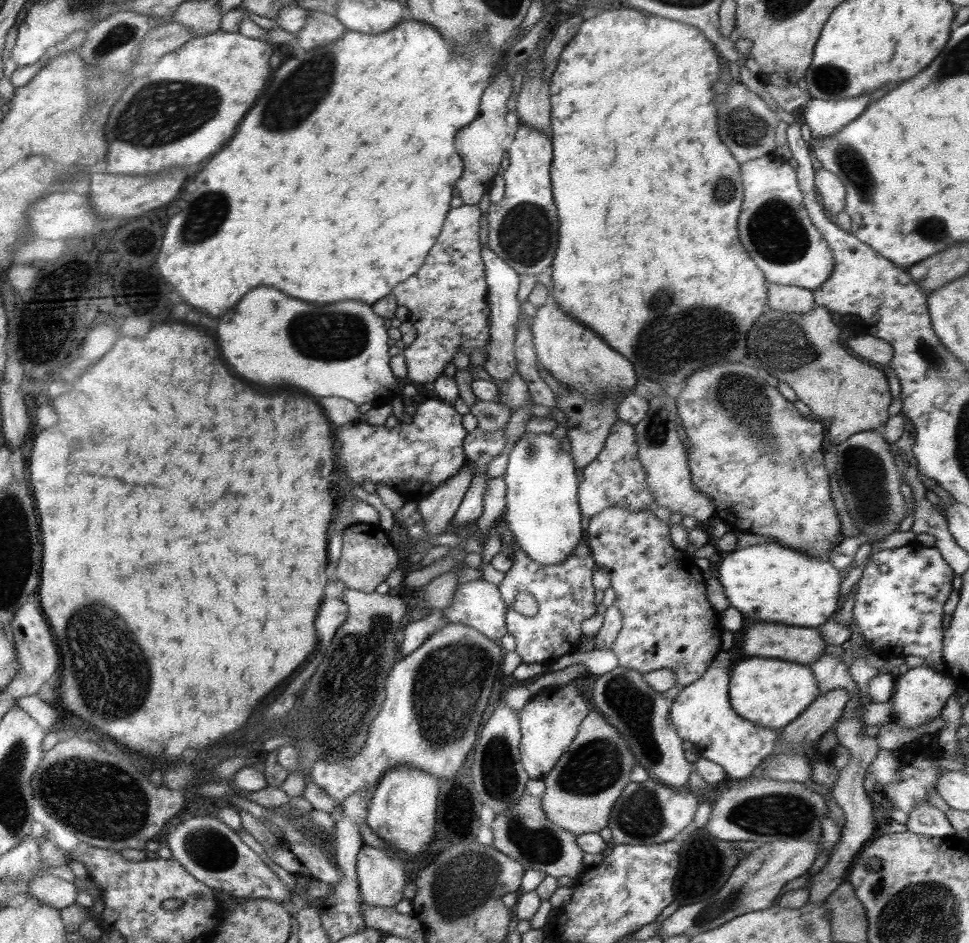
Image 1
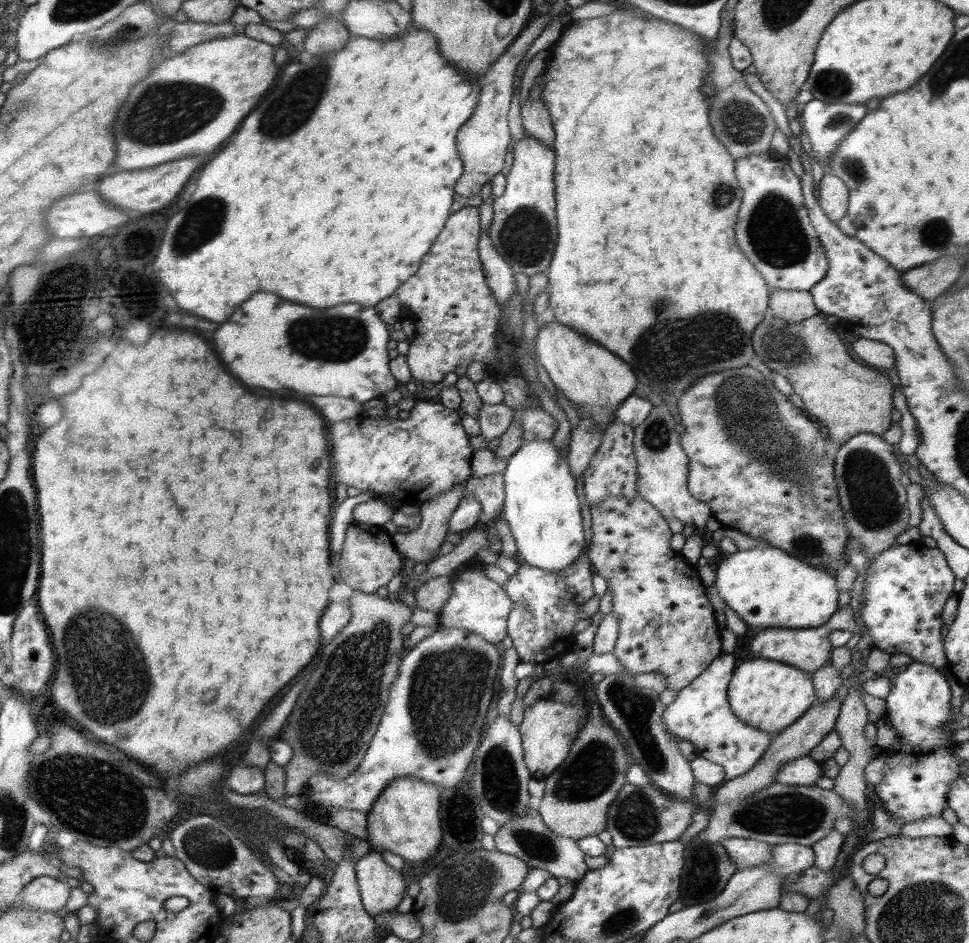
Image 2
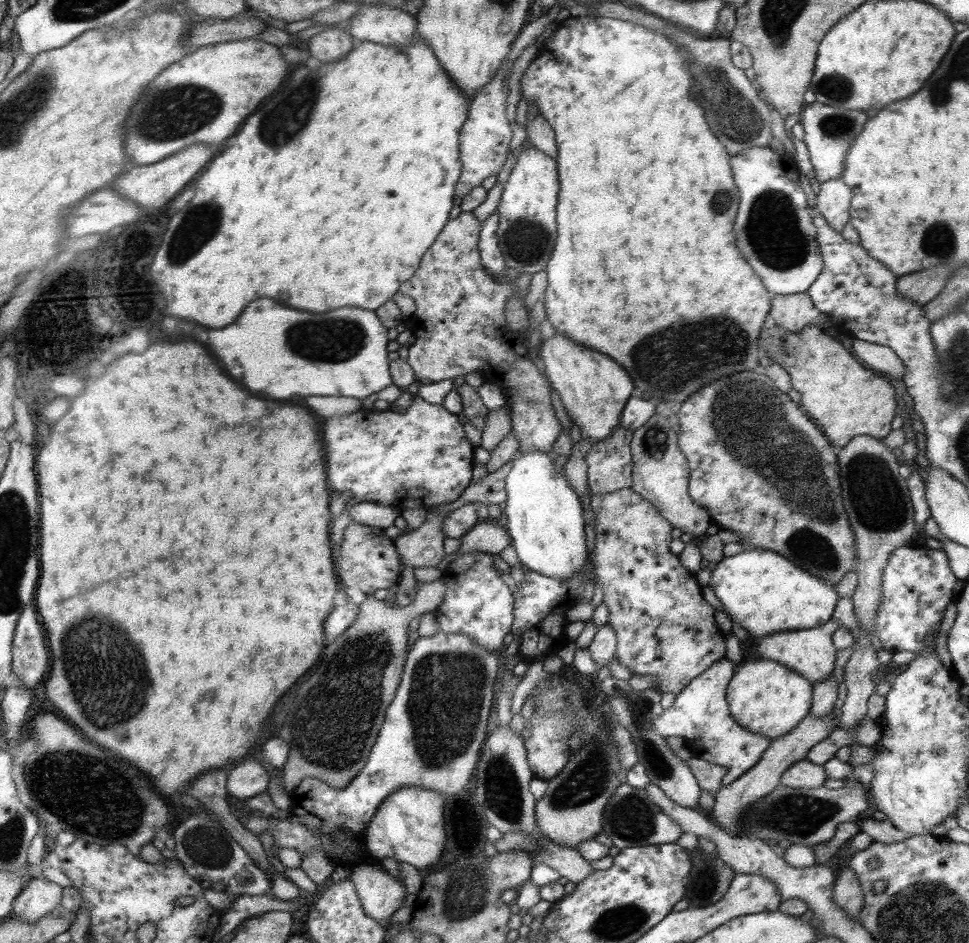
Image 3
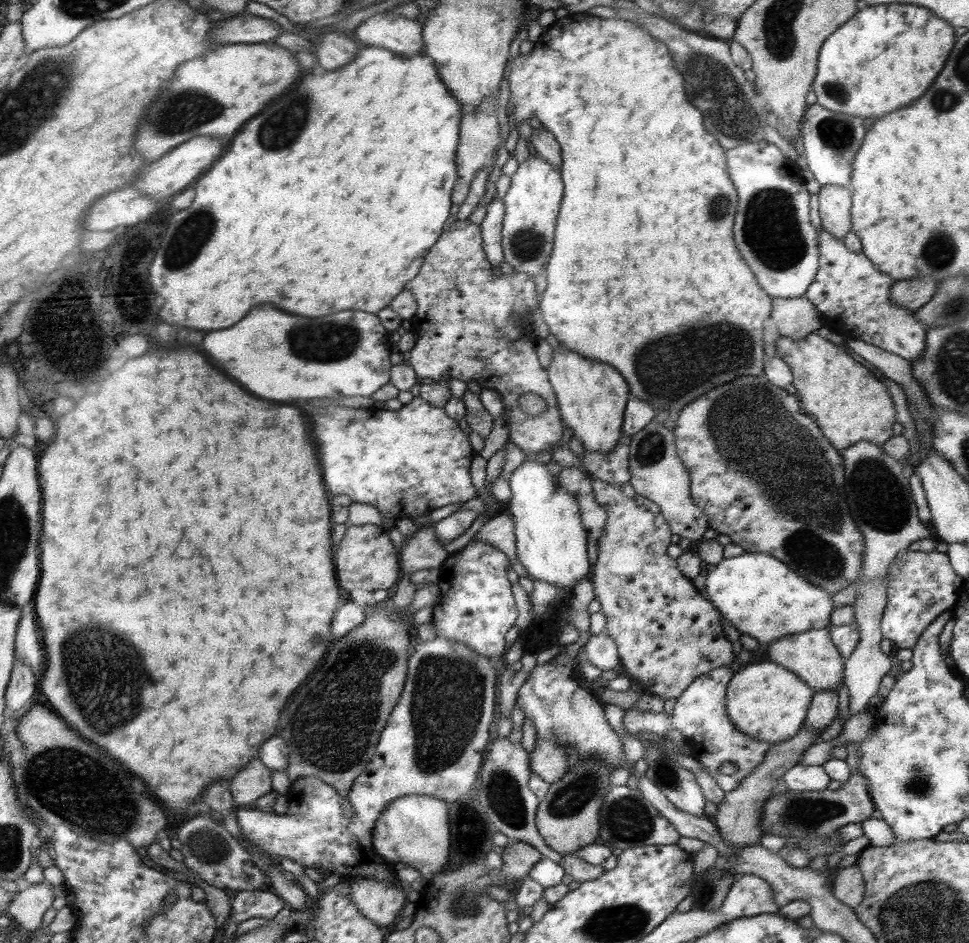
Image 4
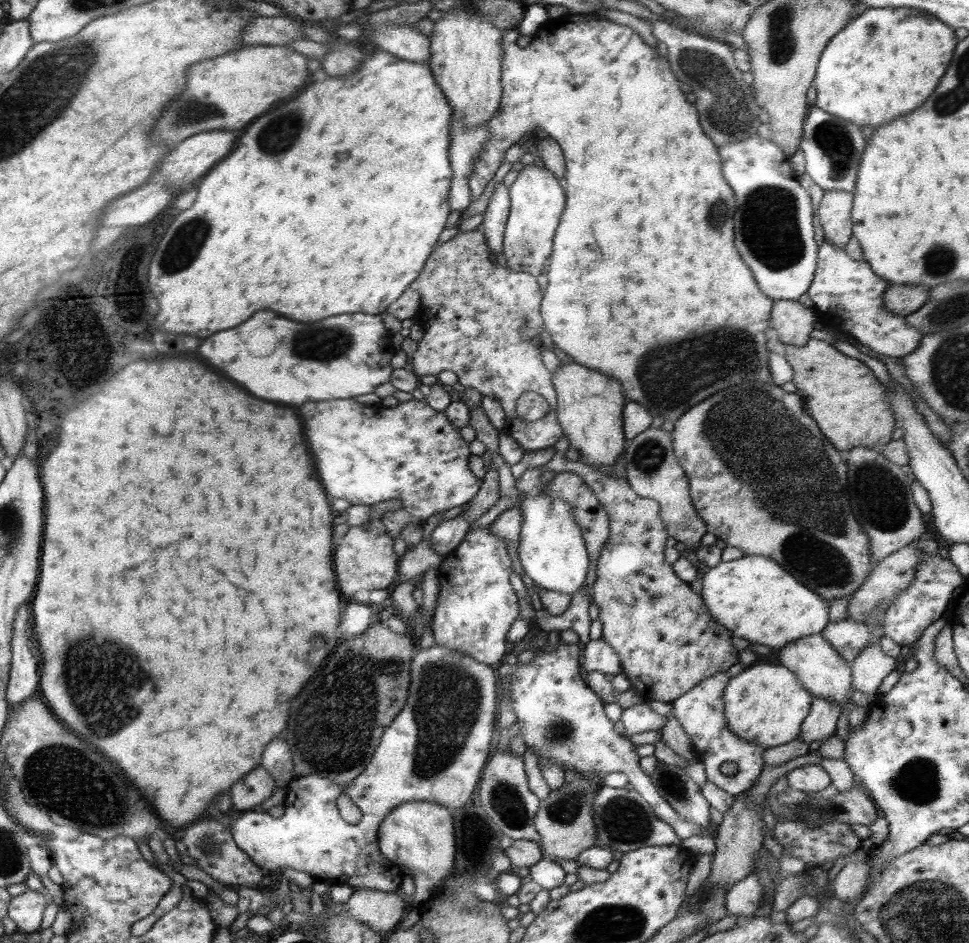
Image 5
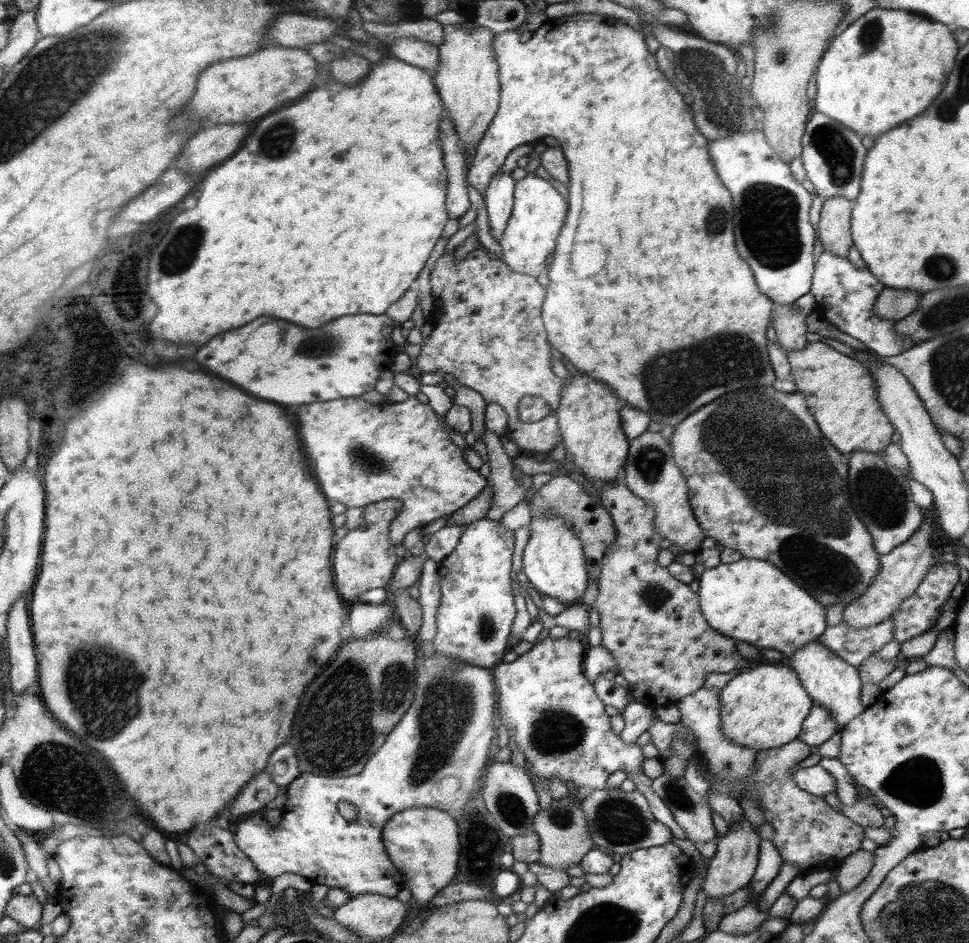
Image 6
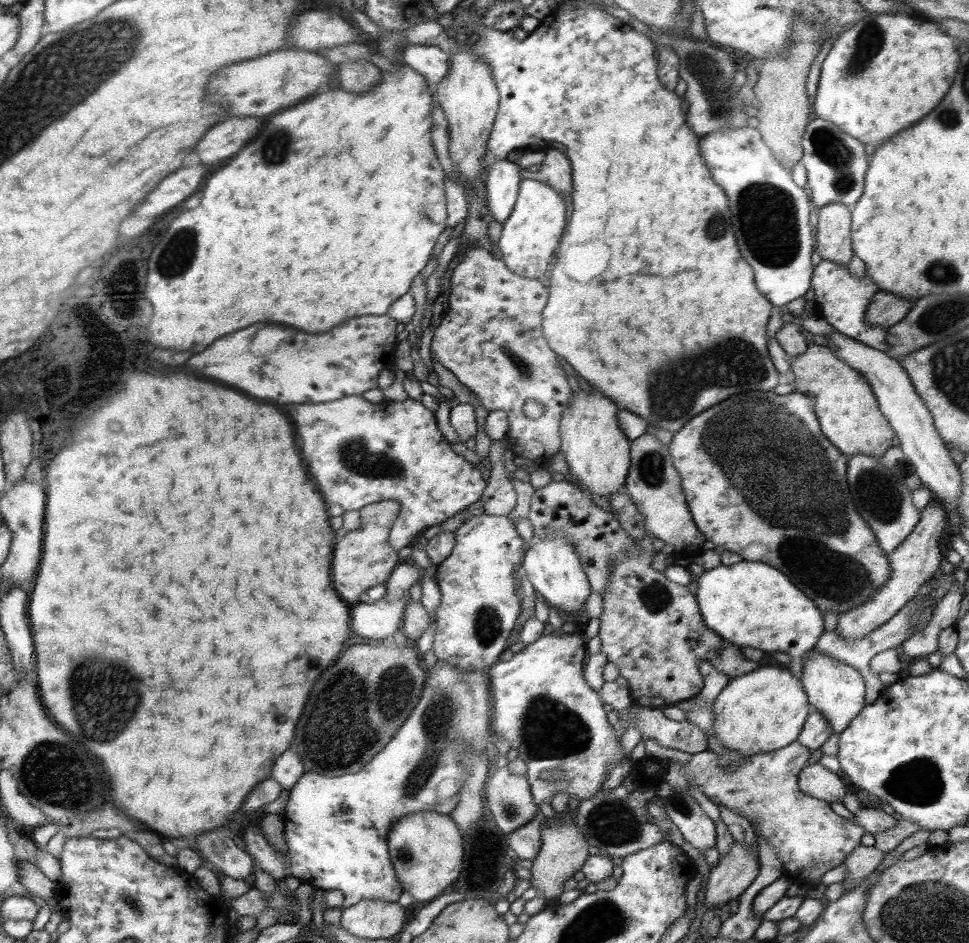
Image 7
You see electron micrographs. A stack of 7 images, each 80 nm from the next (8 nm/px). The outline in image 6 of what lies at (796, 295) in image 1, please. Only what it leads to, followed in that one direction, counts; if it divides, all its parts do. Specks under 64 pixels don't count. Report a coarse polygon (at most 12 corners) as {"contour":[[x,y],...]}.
{"contour":[[776,304],[772,324],[787,352],[807,345],[805,316]]}

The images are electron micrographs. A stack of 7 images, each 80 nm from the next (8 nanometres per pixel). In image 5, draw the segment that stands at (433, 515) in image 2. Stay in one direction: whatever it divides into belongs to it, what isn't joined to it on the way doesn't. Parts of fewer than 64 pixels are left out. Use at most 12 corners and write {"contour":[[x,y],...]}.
{"contour":[[432,541],[407,549],[400,558],[396,584],[438,569],[444,557]]}

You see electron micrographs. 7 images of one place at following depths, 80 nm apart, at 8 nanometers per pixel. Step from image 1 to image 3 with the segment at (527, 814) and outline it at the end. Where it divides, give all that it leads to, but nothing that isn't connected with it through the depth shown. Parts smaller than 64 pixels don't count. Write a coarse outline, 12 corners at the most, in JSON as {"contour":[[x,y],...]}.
{"contour":[[512,831],[494,842],[497,852],[524,851],[579,883],[593,868],[577,848],[534,832]]}

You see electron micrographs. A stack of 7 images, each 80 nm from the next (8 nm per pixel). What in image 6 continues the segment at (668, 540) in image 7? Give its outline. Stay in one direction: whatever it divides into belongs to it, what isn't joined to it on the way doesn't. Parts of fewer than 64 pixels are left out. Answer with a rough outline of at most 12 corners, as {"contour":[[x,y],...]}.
{"contour":[[669,439],[629,441],[621,477],[686,557],[705,539]]}

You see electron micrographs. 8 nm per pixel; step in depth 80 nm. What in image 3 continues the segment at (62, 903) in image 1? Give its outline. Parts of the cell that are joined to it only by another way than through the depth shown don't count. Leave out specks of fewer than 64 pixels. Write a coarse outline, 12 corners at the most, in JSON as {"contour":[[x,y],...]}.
{"contour":[[30,878],[11,915],[34,924],[60,905],[62,886]]}

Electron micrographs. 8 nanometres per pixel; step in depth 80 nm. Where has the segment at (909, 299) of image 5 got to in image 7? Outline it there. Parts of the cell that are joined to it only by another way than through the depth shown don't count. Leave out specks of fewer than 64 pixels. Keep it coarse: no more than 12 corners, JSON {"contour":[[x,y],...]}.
{"contour":[[878,291],[864,321],[888,329],[913,305],[907,298]]}

